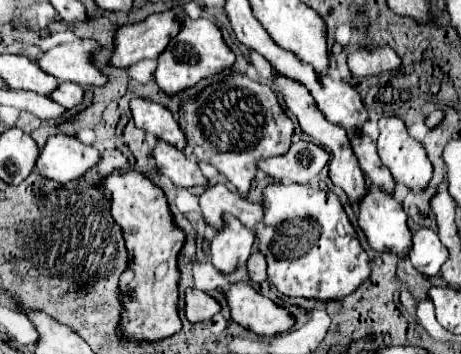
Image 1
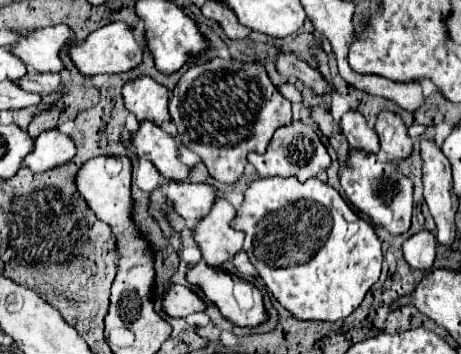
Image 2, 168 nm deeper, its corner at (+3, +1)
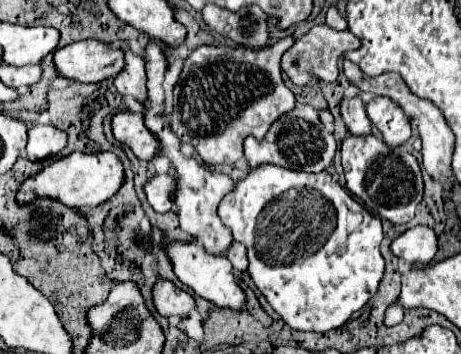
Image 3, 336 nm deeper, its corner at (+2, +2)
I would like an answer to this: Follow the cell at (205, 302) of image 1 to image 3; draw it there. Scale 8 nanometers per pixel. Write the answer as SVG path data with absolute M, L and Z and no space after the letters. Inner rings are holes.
M159 278L157 284L153 286L153 304L157 312L165 318L169 316L187 318L189 312L195 308L195 298L185 290L177 288L173 282Z

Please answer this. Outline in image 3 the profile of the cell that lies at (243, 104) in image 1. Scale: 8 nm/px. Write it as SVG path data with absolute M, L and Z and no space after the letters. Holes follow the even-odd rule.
M199 46L193 54L185 60L181 82L173 88L173 116L171 128L181 142L189 142L195 146L199 158L207 166L223 166L235 164L243 158L243 140L253 136L257 140L269 132L269 126L283 116L285 112L293 110L295 96L281 80L281 66L279 60L283 52L289 48L229 48L229 46Z

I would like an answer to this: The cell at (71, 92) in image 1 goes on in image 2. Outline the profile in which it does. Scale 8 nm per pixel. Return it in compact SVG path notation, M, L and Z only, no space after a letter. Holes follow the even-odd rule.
M28 71L22 79L16 79L14 83L20 85L24 91L48 95L48 93L60 89L60 75L58 73L32 73L32 71Z

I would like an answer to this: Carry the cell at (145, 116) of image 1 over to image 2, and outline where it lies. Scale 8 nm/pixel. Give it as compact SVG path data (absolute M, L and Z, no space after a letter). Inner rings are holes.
M140 75L136 79L130 79L122 87L122 95L126 109L134 113L138 121L148 119L156 125L170 121L168 89L156 83L150 75Z

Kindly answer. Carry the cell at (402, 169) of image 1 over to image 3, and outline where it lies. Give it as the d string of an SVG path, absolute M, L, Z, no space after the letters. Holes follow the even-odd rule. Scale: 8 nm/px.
M373 98L367 104L367 116L377 126L377 130L383 136L383 142L387 146L401 146L411 136L411 124L409 118L403 114L403 110L389 98Z

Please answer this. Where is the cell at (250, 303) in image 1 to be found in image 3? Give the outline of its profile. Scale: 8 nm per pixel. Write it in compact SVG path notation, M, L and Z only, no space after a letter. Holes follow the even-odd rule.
M169 242L167 244L167 254L173 262L177 278L189 286L193 292L197 292L201 298L213 302L219 308L231 308L231 310L241 310L247 304L245 290L237 284L233 276L233 266L225 256L213 256L207 254L201 244L187 244L187 242Z

